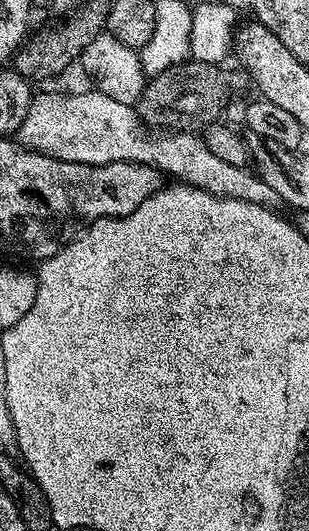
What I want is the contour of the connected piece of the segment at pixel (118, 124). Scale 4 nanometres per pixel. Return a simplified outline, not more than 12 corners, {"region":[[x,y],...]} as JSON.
{"region":[[98,88],[36,93],[17,138],[90,166],[136,162],[220,200],[273,188],[198,133],[156,132]]}

